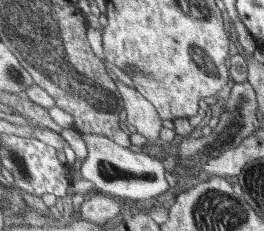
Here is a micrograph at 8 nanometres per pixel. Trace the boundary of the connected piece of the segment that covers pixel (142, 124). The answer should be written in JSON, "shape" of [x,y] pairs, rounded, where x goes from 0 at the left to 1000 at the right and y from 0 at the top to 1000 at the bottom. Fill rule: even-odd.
{"shape":[[[455,346],[432,351],[432,364],[473,433],[485,528],[553,589],[568,619],[610,619],[606,571],[621,554],[621,511],[602,468],[492,364]]]}

